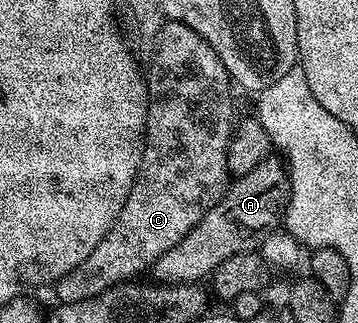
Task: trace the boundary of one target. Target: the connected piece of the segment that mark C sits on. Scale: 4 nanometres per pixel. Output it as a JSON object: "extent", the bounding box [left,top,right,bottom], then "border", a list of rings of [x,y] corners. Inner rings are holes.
{"extent":[52,20,236,304],"border":[[[166,20],[156,38],[156,56],[148,71],[150,73],[145,73],[144,79],[150,101],[146,115],[146,145],[142,152],[154,152],[154,148],[182,148],[182,152],[186,152],[186,148],[198,148],[198,112],[214,112],[214,84],[218,84],[218,168],[144,168],[138,164],[138,173],[128,194],[128,202],[124,202],[124,210],[111,226],[105,240],[96,246],[96,250],[92,250],[92,254],[88,254],[88,258],[84,258],[84,262],[80,262],[80,266],[76,266],[76,270],[68,270],[68,274],[64,274],[64,278],[53,285],[52,292],[59,296],[57,299],[63,304],[91,300],[93,296],[101,296],[110,288],[133,281],[137,272],[145,273],[154,265],[156,258],[164,254],[164,250],[172,250],[172,246],[176,246],[176,242],[180,242],[188,230],[197,226],[209,208],[220,202],[231,183],[226,151],[236,120],[234,96],[230,93],[230,75],[228,70],[224,70],[224,62],[220,62],[216,50],[212,50],[212,46],[208,46],[208,42],[204,42],[196,30],[175,20]]]}

